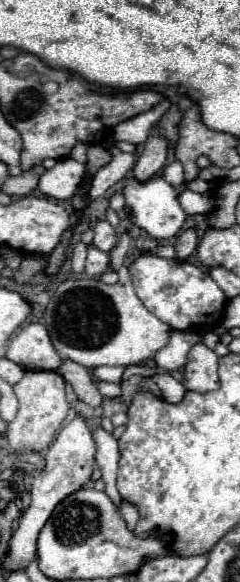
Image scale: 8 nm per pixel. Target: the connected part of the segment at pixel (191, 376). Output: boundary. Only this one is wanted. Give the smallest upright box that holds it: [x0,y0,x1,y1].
[182,342,220,392]

